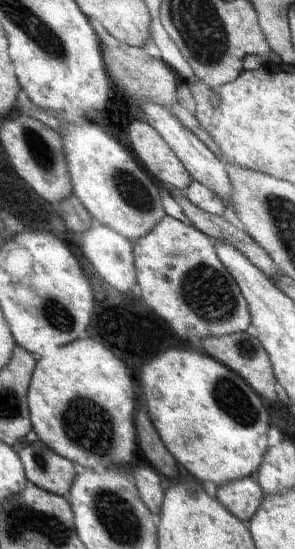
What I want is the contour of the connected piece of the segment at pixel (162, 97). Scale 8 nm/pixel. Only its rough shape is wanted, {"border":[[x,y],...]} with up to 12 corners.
{"border":[[100,23],[105,67],[134,99],[168,108],[180,103],[179,78],[142,48],[128,46]]}

